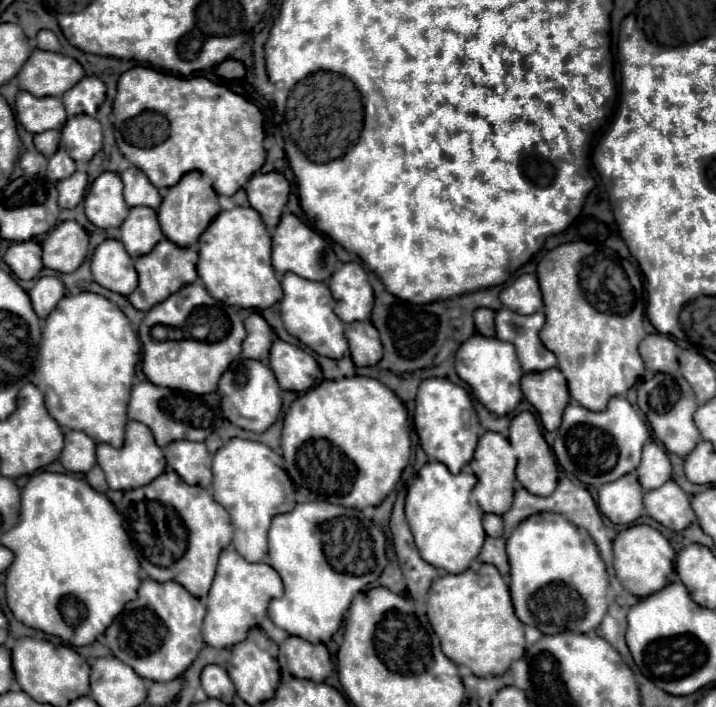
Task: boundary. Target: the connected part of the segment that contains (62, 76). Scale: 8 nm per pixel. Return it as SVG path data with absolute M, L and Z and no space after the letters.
M34 50L16 78L22 90L38 98L62 96L84 78L84 68L70 56Z

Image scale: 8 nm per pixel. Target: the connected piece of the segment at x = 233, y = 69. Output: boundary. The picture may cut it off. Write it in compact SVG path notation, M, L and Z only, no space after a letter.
M228 58L226 62L222 62L222 64L216 66L216 74L220 78L224 78L224 80L236 80L236 78L242 78L246 74L246 68L244 68L242 62Z

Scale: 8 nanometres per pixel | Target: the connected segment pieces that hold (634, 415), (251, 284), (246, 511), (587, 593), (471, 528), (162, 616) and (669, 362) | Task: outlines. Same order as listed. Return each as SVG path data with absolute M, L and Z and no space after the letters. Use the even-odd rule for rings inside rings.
M614 396L604 412L592 412L578 402L570 402L562 416L562 426L556 432L552 450L568 474L574 474L584 484L600 486L636 470L642 448L648 440L650 430L644 414L638 412L624 396Z
M236 206L214 218L200 238L198 276L214 298L240 308L270 308L282 298L280 282L270 264L270 234L254 208Z
M232 438L214 454L212 496L218 504L222 504L228 510L234 526L232 544L238 550L238 554L242 554L248 562L262 562L264 556L268 554L266 534L270 528L270 520L276 514L286 512L286 494L288 494L288 510L294 504L292 502L294 486L282 466L284 462L278 466L276 452L272 452L266 444L254 440Z
M540 512L524 522L504 542L510 594L516 616L544 634L592 632L608 610L608 574L598 548L586 530L578 530L564 516ZM510 560L510 566L508 563Z
M428 462L418 472L406 496L406 520L414 534L420 556L428 564L444 568L450 574L460 574L466 570L470 560L478 556L486 538L482 528L484 512L472 496L474 486L474 474L450 474L442 462Z
M144 580L138 598L128 602L122 614L112 622L110 630L106 630L104 640L116 658L122 658L128 666L134 666L142 678L168 682L186 672L186 668L194 662L200 648L204 646L200 628L206 616L206 606L194 598L184 586L178 582L154 582Z
M648 334L640 342L638 350L648 370L652 372L676 372L678 370L678 358L676 358L678 346L670 338L662 334Z

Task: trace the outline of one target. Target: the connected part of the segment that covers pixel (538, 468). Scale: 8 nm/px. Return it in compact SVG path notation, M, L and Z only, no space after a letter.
M520 412L518 416L512 418L510 424L510 436L508 436L516 456L518 456L518 466L516 466L516 478L518 482L532 494L536 496L546 496L554 492L554 486L558 484L558 468L556 468L556 458L550 452L550 446L546 444L542 430L536 422L536 416L532 412Z

